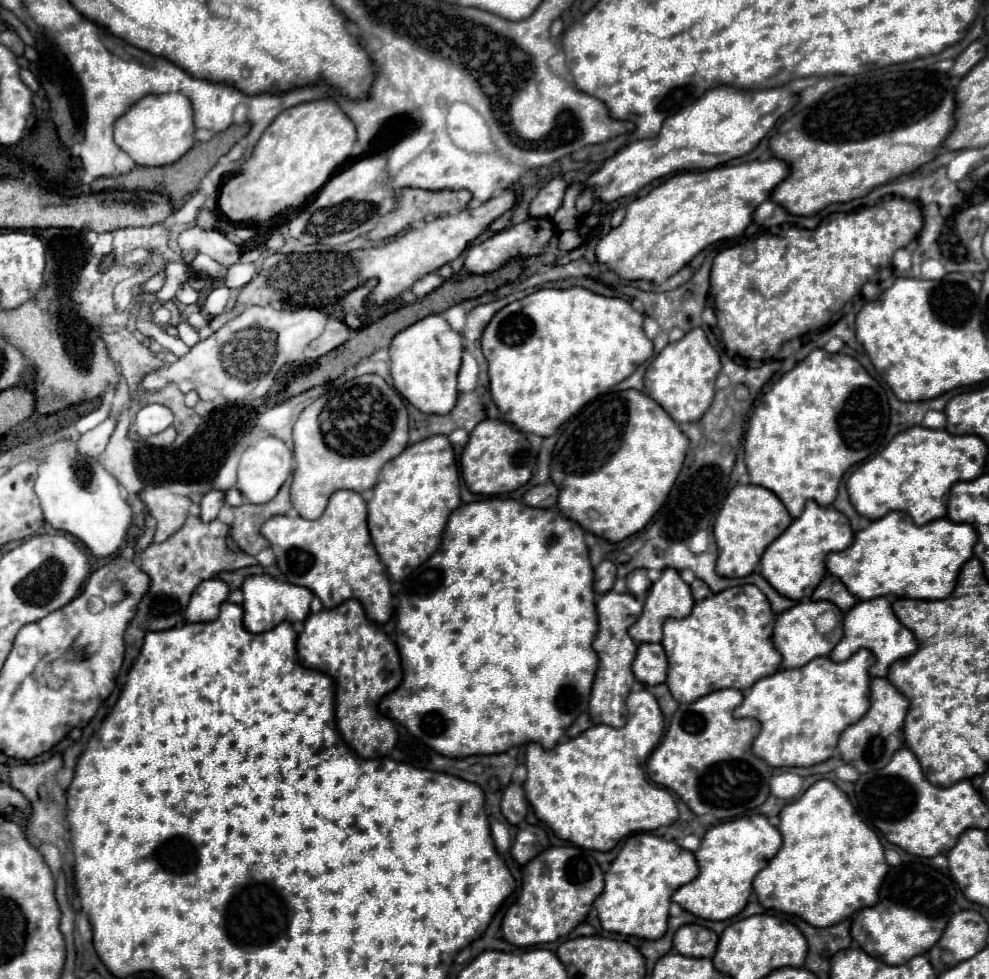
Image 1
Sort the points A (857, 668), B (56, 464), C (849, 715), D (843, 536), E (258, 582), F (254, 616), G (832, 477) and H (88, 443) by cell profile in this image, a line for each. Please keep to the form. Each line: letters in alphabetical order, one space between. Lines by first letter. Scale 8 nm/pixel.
A C
B
D
E F
G
H

